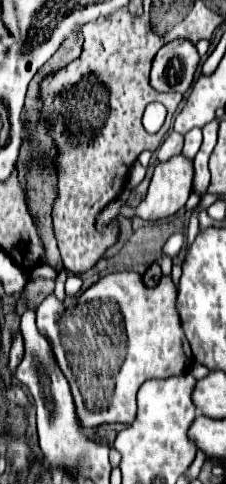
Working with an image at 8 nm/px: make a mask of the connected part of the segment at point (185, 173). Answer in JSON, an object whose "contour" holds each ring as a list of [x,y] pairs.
{"contour":[[[182,153],[164,163],[158,163],[154,169],[154,177],[150,181],[146,199],[136,207],[136,215],[146,221],[158,221],[158,219],[166,219],[178,213],[186,205],[192,193],[192,177],[194,177],[192,159],[187,159]]]}

